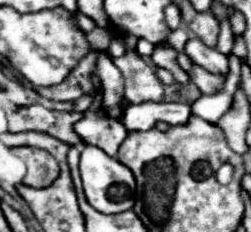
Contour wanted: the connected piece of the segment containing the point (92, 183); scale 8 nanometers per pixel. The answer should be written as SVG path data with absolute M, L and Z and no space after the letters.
M94 145L84 147L84 151L80 153L80 175L82 175L84 195L96 211L122 213L122 211L128 211L134 207L134 195L136 195L134 173L120 161L106 155L100 147L94 147Z

